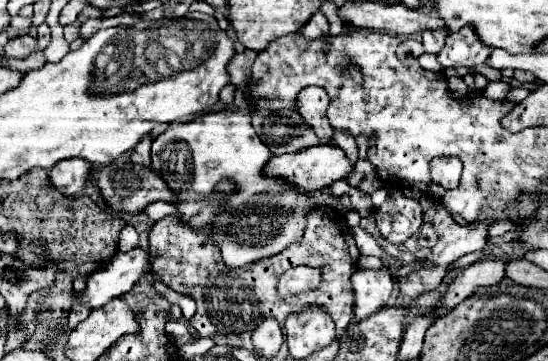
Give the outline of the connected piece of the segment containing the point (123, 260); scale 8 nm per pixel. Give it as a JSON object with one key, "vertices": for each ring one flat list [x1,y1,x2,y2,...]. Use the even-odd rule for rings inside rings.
{"vertices":[[134,247,128,253,118,251,116,257,112,257,112,261,104,269,98,269,92,275,88,275,84,293,74,293,74,297,90,309,104,307,110,299,126,295,134,287,138,277,142,273,148,273,148,269,148,251,142,251,138,247]]}

